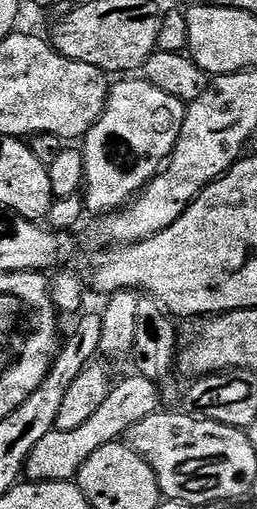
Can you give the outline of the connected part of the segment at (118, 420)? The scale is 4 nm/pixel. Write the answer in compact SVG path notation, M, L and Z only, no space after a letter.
M136 373L130 375L130 379L123 380L118 387L116 384L110 390L107 401L103 401L103 405L99 405L99 409L95 409L95 414L91 416L91 421L87 421L84 425L79 425L79 429L71 429L70 431L51 430L47 433L47 437L43 437L43 441L39 441L35 445L35 449L31 449L29 460L25 462L24 470L28 482L67 483L76 480L79 469L83 469L83 461L87 461L87 457L91 457L91 453L95 453L95 449L103 449L103 445L118 442L122 437L128 436L132 427L139 425L139 421L157 414L162 406L161 398L157 392L157 385L142 375Z

